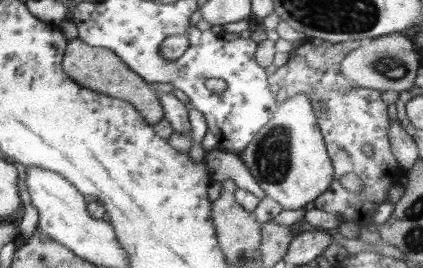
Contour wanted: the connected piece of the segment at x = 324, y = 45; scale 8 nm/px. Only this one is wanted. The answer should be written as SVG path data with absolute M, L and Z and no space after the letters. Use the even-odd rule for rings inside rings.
M306 37L303 44L297 48L293 47L291 50L291 57L287 61L287 75L285 75L282 85L287 90L289 98L304 94L310 100L317 126L323 135L328 156L331 158L333 165L333 179L330 183L330 188L322 195L319 195L318 199L315 199L316 208L338 213L339 217L341 215L343 222L353 221L353 223L363 225L374 223L371 215L373 215L375 209L380 204L385 202L387 189L391 187L391 184L400 183L404 179L406 171L397 163L391 151L391 143L389 143L389 138L387 138L387 127L390 119L387 112L388 105L383 102L380 92L373 89L355 87L341 72L341 63L345 56L355 51L360 45L361 42L359 40L333 43ZM367 144L372 145L373 153L371 155L366 155L362 151L362 146ZM351 172L355 173L365 184L361 185L363 187L361 193L351 193L351 191L344 189L339 182L342 175Z

